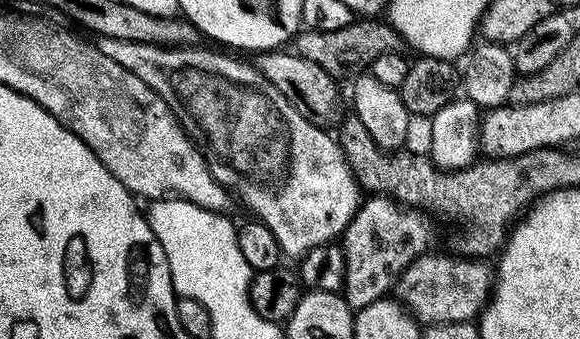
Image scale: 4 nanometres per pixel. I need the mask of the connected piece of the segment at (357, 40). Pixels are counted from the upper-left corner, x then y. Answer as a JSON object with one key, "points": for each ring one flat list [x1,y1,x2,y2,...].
{"points":[[353,19,342,31,314,31,304,29,294,38,294,52,302,59,310,59,317,67,322,67,326,75,337,79,355,78,371,70,374,59,391,53,404,53,406,42,394,26,384,19]]}

